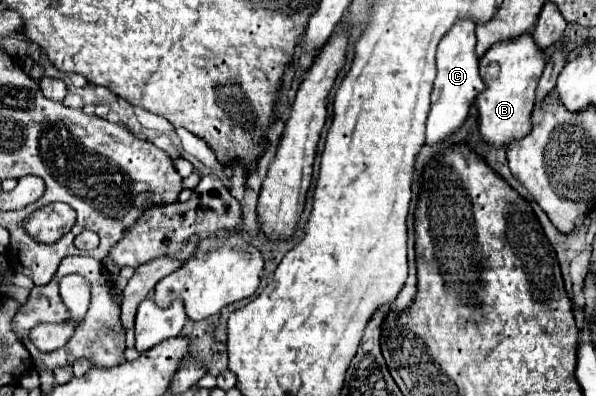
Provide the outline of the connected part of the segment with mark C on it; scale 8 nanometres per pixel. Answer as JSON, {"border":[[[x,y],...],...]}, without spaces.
{"border":[[[463,18],[451,28],[451,32],[445,34],[445,38],[439,42],[439,48],[437,48],[437,78],[431,94],[431,112],[427,118],[425,144],[435,146],[447,140],[449,136],[453,136],[455,130],[459,130],[467,120],[473,100],[483,90],[485,90],[485,84],[479,76],[479,60],[475,56],[475,24]]]}

